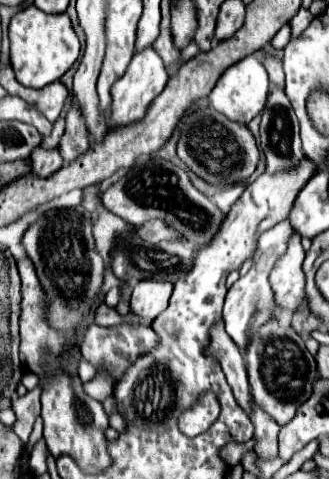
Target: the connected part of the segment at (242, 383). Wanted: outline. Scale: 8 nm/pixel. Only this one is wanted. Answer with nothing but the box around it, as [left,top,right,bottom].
[210,323,252,413]

